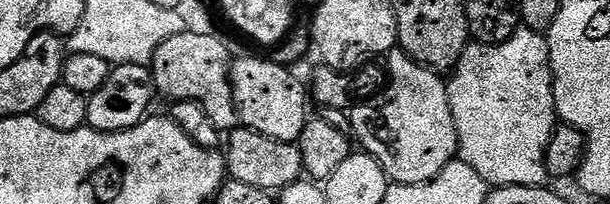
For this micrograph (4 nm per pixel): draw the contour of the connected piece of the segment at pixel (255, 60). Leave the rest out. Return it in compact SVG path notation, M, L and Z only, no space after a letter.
M241 56L232 61L229 77L233 83L235 94L235 106L237 107L237 119L242 125L259 134L263 134L272 140L282 140L288 144L300 141L303 130L307 123L305 116L305 96L307 100L307 88L300 84L292 76L290 69L284 64L277 64L268 58L260 60L257 56Z

